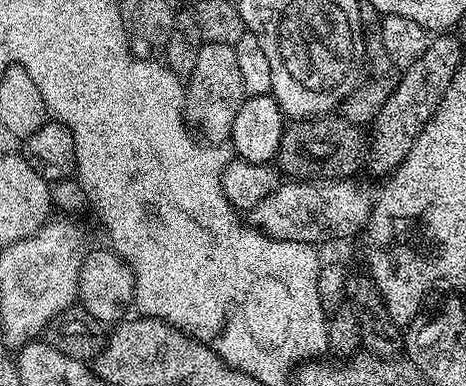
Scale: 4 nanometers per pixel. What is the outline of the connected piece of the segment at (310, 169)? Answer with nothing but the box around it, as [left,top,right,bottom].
[274,113,369,180]

